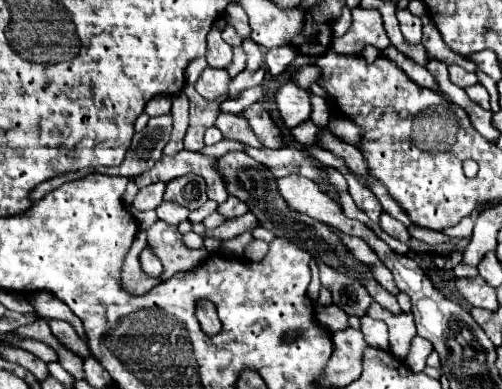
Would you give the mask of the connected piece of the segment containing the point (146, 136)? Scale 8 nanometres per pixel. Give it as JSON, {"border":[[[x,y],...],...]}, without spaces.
{"border":[[[158,116],[148,122],[142,134],[132,138],[130,150],[126,152],[124,162],[118,166],[118,174],[124,178],[134,178],[146,170],[150,170],[156,160],[162,156],[162,148],[168,142],[172,130],[172,116]]]}

